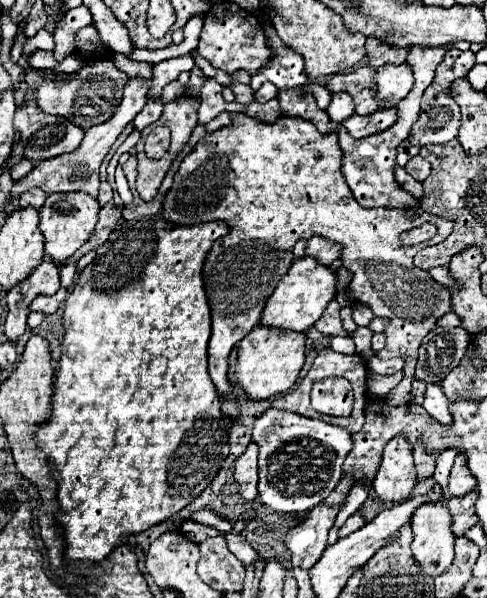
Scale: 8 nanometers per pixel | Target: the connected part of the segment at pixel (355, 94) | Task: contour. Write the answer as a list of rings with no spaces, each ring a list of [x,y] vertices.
[[[365,65],[365,67],[357,67],[351,73],[329,75],[325,89],[329,93],[339,93],[339,91],[349,93],[355,103],[355,113],[371,115],[377,109],[381,109],[381,103],[375,101],[375,93],[373,93],[373,73],[375,71],[369,65]]]

